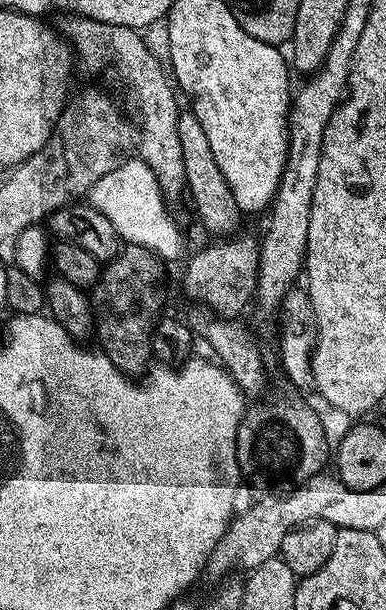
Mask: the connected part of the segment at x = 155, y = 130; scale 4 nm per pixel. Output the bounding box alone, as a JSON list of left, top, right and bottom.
[57,16,187,195]

